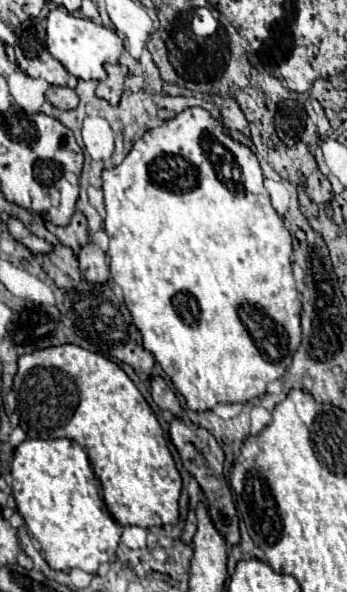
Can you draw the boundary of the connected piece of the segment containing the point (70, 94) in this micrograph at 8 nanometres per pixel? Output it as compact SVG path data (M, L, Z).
M49 86L45 96L53 106L63 108L63 110L73 110L79 104L79 96L75 94L75 90L67 86Z

